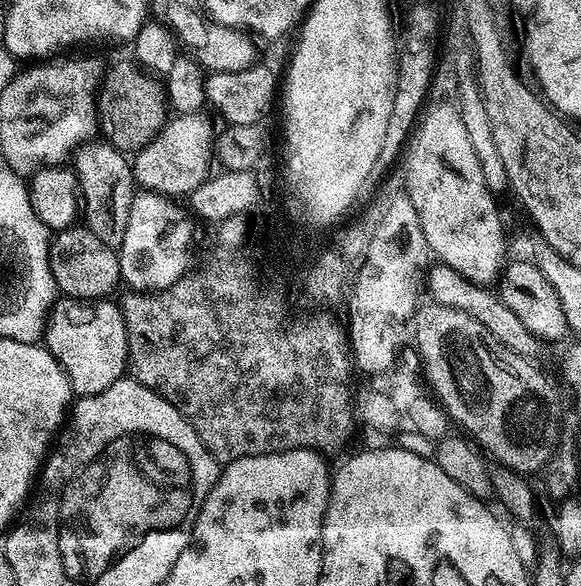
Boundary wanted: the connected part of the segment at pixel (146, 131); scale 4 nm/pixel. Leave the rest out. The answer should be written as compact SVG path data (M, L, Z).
M129 60L118 61L103 75L98 93L98 122L107 143L119 152L135 154L164 129L170 119L170 105L165 85L161 81L159 84L153 73Z

